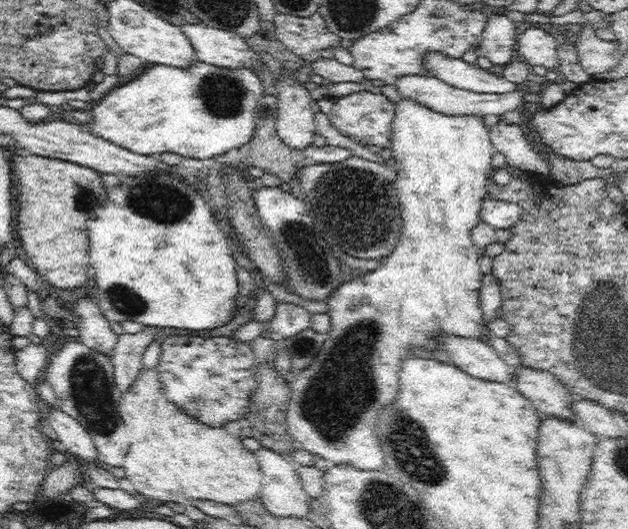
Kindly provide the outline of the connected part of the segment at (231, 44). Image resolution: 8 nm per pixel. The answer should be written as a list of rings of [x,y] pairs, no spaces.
[[[202,22],[182,25],[182,32],[190,39],[196,57],[202,63],[220,67],[247,67],[260,73],[260,56],[248,46],[244,37],[231,31],[206,26]]]

